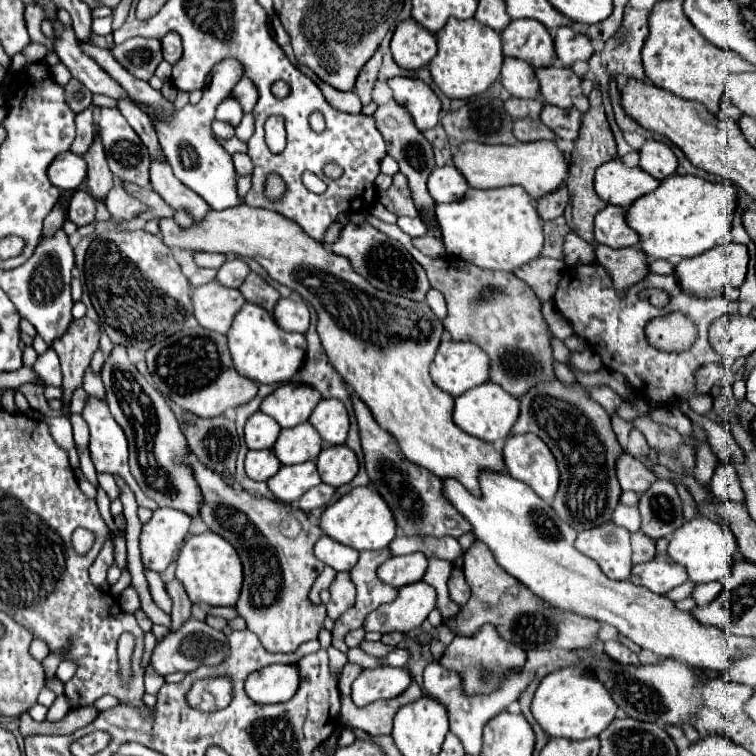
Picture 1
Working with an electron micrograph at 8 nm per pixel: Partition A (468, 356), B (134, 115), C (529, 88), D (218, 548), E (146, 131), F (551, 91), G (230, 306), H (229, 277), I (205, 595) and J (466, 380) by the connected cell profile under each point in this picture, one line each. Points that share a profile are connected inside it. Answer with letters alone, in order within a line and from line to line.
A J
B E
C
D I
F
G
H

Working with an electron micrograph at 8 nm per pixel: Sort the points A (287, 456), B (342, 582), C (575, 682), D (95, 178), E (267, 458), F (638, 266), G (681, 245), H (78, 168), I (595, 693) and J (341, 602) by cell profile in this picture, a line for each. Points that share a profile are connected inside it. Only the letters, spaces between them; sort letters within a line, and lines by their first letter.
A
B J
C I
D
E
F
G
H

